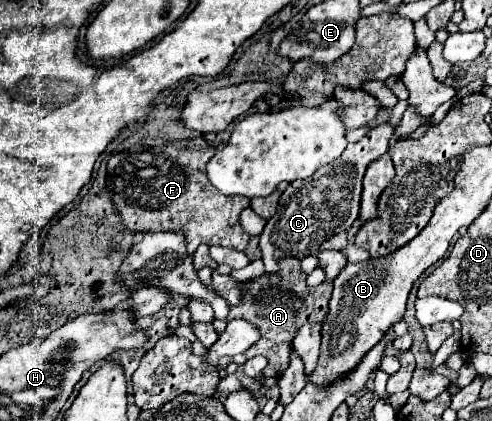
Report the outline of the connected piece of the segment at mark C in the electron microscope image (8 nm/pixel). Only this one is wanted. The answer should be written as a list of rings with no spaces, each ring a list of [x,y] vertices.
[[[381,124],[369,130],[359,142],[347,144],[345,152],[337,160],[333,160],[331,164],[325,164],[323,168],[319,168],[319,172],[315,172],[307,180],[295,180],[287,186],[287,190],[279,200],[279,208],[275,216],[267,220],[259,242],[263,250],[261,260],[265,262],[267,274],[275,274],[279,270],[277,262],[281,258],[295,256],[303,260],[305,256],[319,254],[319,248],[325,240],[353,226],[353,222],[359,216],[363,174],[373,160],[381,158],[387,152],[393,130],[395,128],[391,124]]]

